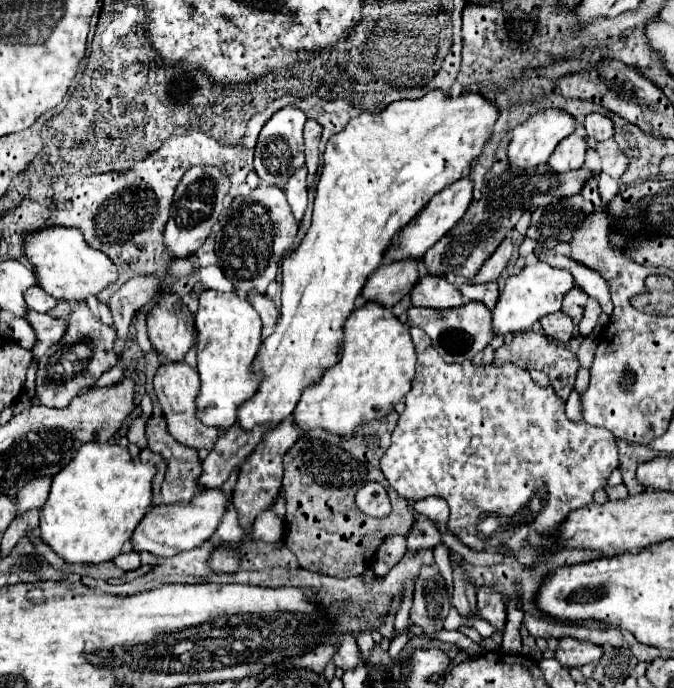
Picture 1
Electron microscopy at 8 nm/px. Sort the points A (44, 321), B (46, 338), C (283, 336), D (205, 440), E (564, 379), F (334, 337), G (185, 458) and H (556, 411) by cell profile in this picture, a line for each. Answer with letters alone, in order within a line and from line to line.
A B
C F
D
E
G
H

